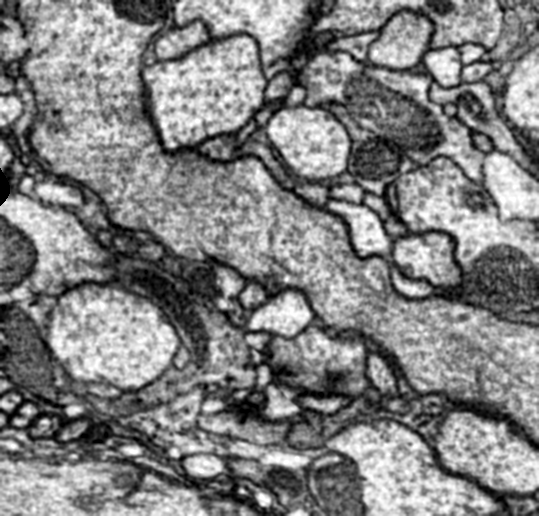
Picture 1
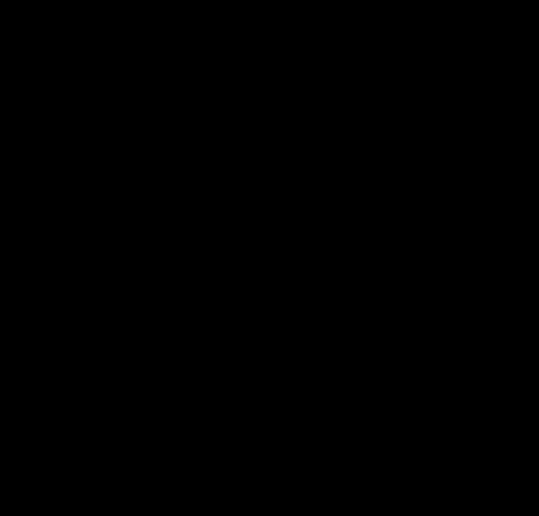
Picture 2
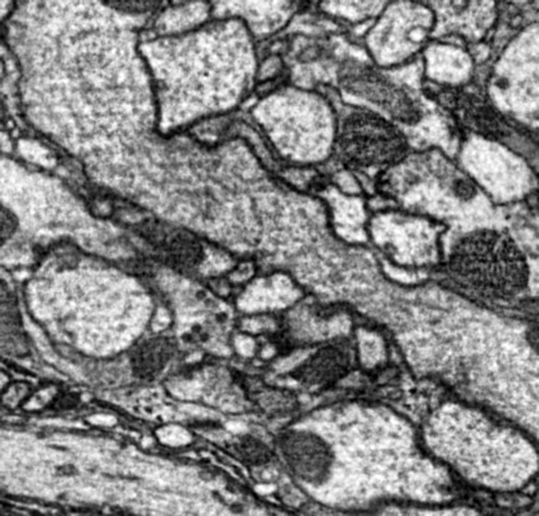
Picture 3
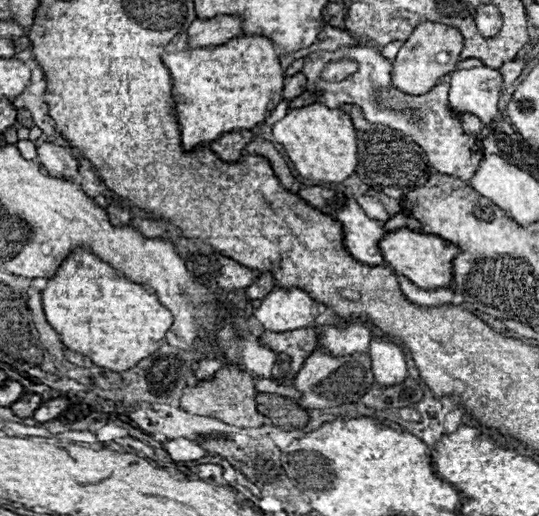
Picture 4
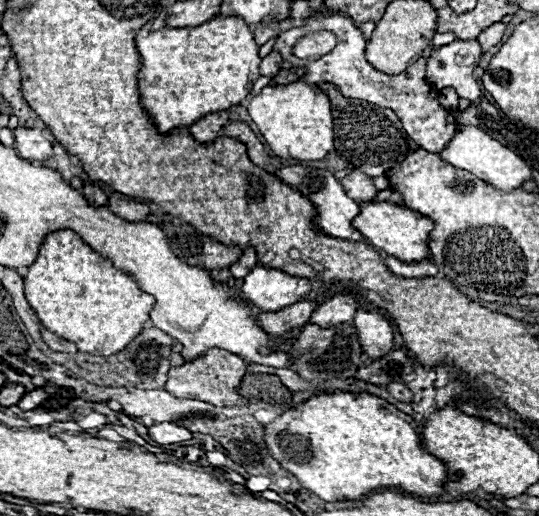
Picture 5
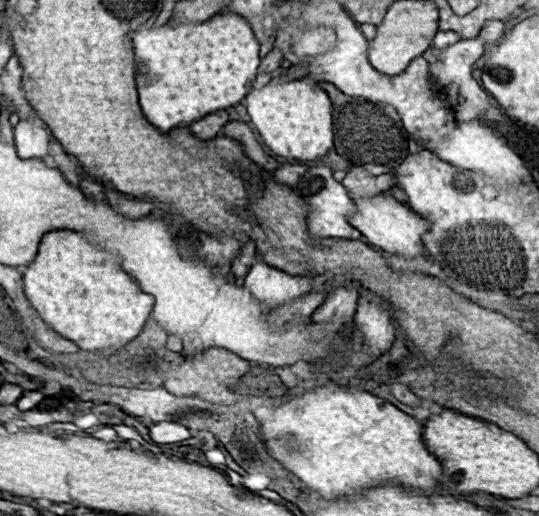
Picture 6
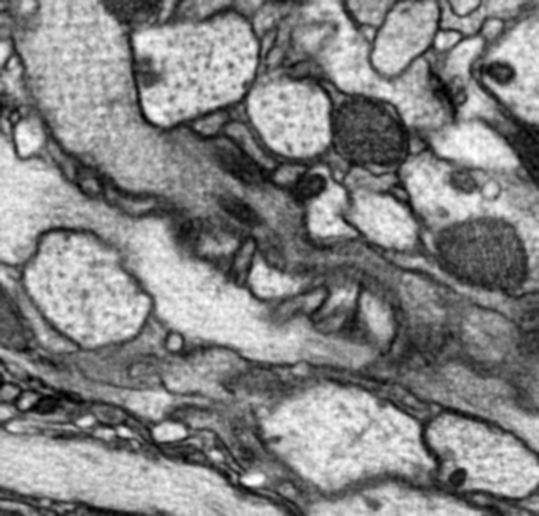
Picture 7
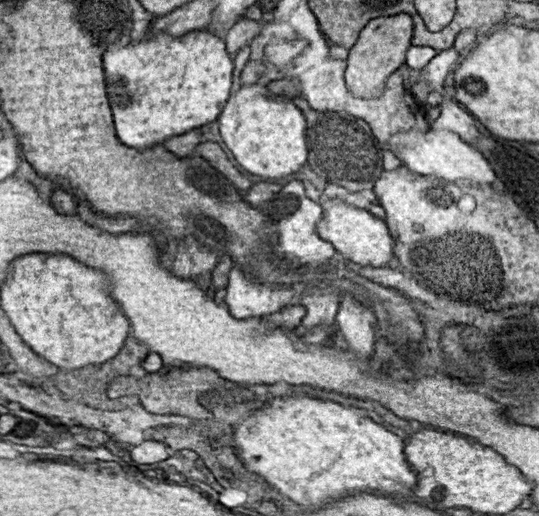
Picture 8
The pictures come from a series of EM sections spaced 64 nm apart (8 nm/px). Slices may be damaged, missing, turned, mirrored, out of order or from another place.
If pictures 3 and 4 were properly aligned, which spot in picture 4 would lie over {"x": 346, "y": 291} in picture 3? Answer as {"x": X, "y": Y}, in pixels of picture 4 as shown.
{"x": 363, "y": 312}

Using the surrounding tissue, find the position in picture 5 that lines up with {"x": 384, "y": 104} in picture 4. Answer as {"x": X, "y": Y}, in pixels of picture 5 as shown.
{"x": 360, "y": 82}

